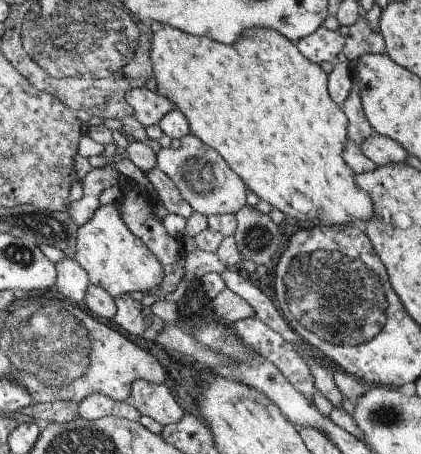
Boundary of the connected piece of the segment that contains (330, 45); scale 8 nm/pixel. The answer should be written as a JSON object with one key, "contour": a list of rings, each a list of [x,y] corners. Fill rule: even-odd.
{"contour":[[[320,26],[308,37],[297,41],[296,47],[304,57],[315,64],[330,61],[333,65],[336,65],[338,63],[336,57],[342,51],[344,42],[344,37],[338,30],[334,31]]]}

